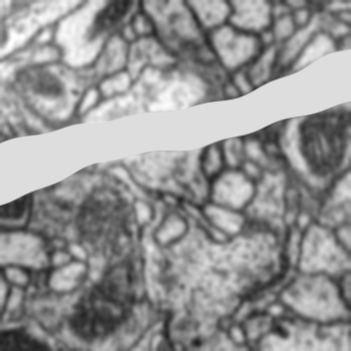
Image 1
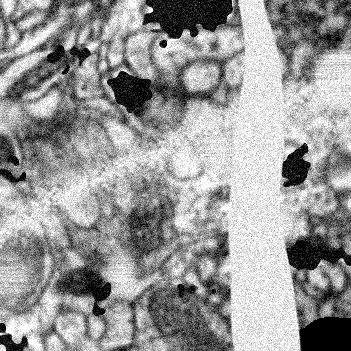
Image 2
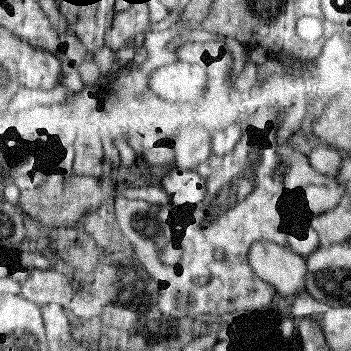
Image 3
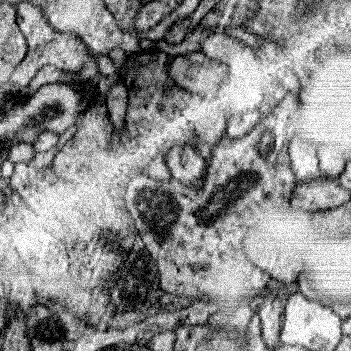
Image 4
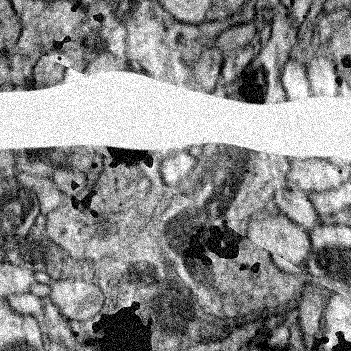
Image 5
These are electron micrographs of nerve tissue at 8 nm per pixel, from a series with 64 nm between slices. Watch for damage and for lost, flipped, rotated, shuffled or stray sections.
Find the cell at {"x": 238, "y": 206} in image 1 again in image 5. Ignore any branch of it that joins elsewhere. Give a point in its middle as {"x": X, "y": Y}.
{"x": 176, "y": 166}

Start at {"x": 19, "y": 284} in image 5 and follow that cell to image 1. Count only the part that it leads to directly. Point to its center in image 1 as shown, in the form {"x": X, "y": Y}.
{"x": 11, "y": 249}

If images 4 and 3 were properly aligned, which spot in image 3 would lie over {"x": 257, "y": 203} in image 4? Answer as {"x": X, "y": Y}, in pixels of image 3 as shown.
{"x": 252, "y": 209}

